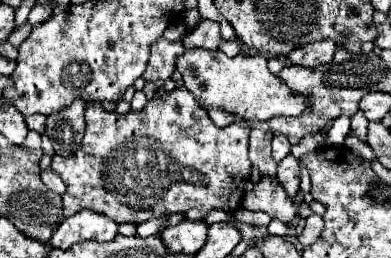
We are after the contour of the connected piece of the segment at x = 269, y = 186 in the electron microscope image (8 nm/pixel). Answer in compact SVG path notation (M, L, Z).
M264 176L252 192L246 192L242 198L242 206L252 212L266 212L270 218L276 218L288 226L294 226L298 218L298 210L294 202L286 196L284 188L278 180Z

